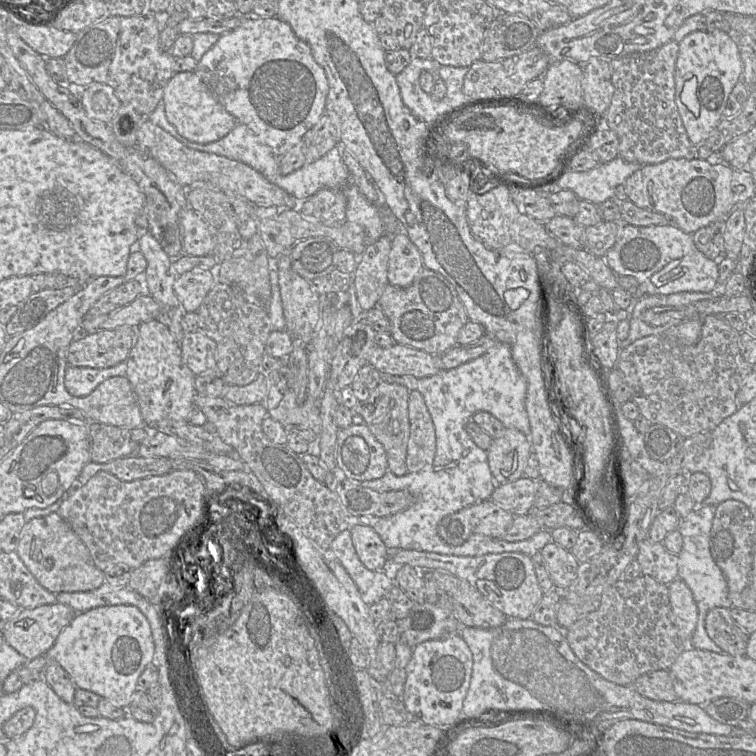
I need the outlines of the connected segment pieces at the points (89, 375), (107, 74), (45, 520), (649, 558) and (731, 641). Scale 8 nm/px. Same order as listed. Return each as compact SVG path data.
M126 361L105 369L68 365L65 371L64 385L68 393L72 396L85 397L108 378L126 376L126 370Z
M148 10L136 16L108 16L82 29L63 57L69 85L108 84L122 104L129 104L140 114L149 116L163 99L176 59L161 49L160 32L160 17Z
M57 512L26 522L15 552L39 584L54 594L92 591L105 582L105 573L95 566L88 548Z
M647 537L640 543L636 560L643 575L669 585L678 577L678 555L672 554L663 542L652 542Z
M712 608L705 618L705 630L723 651L732 656L746 655L749 634L732 618L730 609Z

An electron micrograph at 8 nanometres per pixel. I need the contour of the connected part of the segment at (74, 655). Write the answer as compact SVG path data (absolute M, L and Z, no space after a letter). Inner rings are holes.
M132 605L97 607L77 613L60 632L52 647L44 655L25 661L25 664L14 669L3 681L1 689L4 693L12 693L34 679L42 679L41 671L47 660L54 660L69 674L77 688L91 691L109 700L116 707L128 708L137 689L137 680L151 663L154 651L155 645L149 622L137 607Z

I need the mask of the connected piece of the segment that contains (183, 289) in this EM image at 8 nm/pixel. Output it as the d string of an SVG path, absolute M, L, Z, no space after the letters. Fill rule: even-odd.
M195 267L176 278L173 289L184 311L196 312L215 282L216 274Z

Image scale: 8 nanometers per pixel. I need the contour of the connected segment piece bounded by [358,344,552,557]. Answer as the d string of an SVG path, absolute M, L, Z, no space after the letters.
M498 344L476 359L432 376L383 375L383 381L401 384L409 391L421 393L434 424L436 453L433 463L416 473L396 476L388 470L379 479L360 481L363 487L378 492L408 491L413 503L391 516L360 516L359 524L372 527L389 551L417 550L461 557L516 552L531 556L552 541L551 531L544 528L524 541L507 542L500 538L474 535L459 546L446 543L438 534L438 524L445 516L490 500L497 486L486 451L479 448L466 432L468 420L473 420L476 412L489 412L505 428L515 428L530 438L531 429L525 407L527 384L513 361L508 344Z

